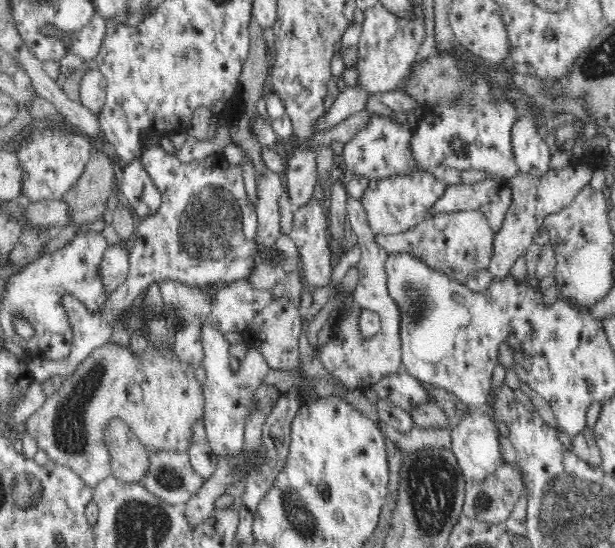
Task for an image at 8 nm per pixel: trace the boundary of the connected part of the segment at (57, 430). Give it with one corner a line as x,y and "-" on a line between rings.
107,342
84,359
75,373
62,381
60,388
47,397
44,405
26,419
18,431
35,439
38,449
46,452
49,461
70,467
94,488
111,474
111,452
103,439
103,431
111,419
123,420
149,452
187,452
193,443
194,423
204,417
205,411
202,382
195,378
193,371
193,367
179,361
173,353
160,353
158,347
151,345
146,351
131,351
127,345

